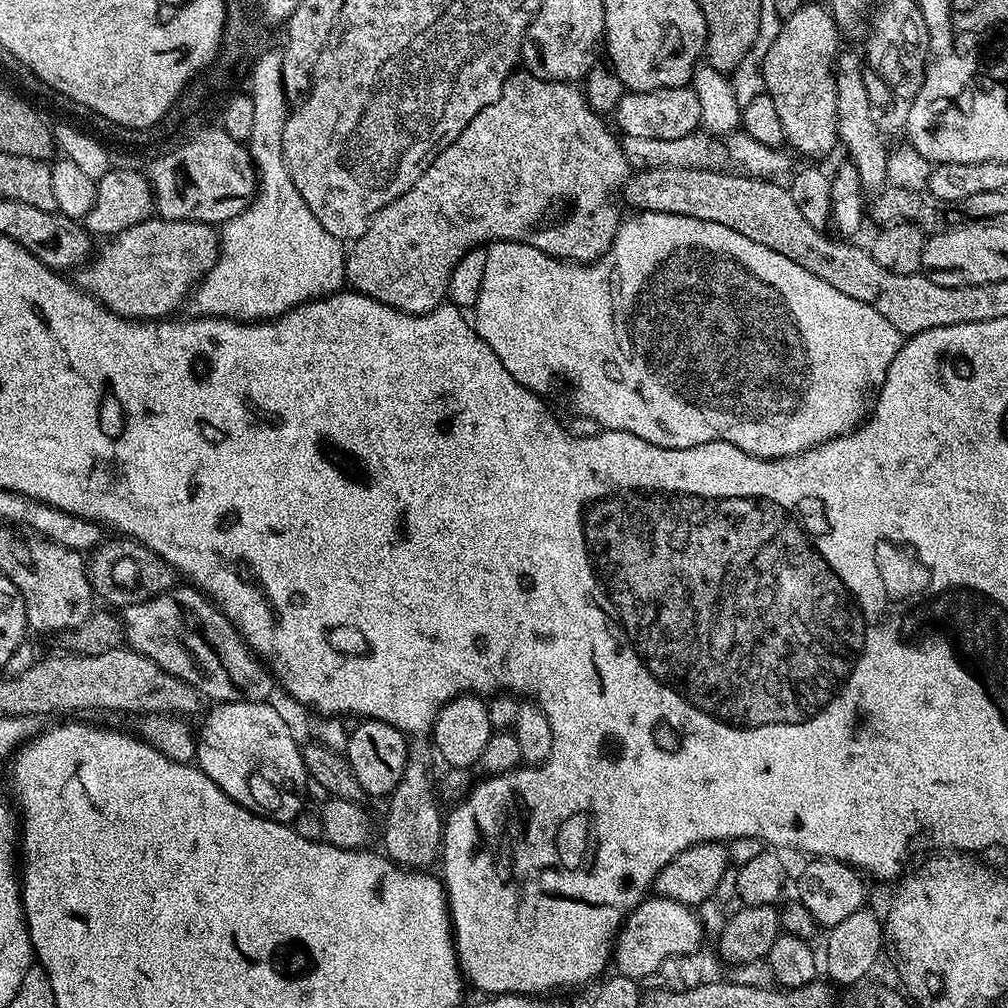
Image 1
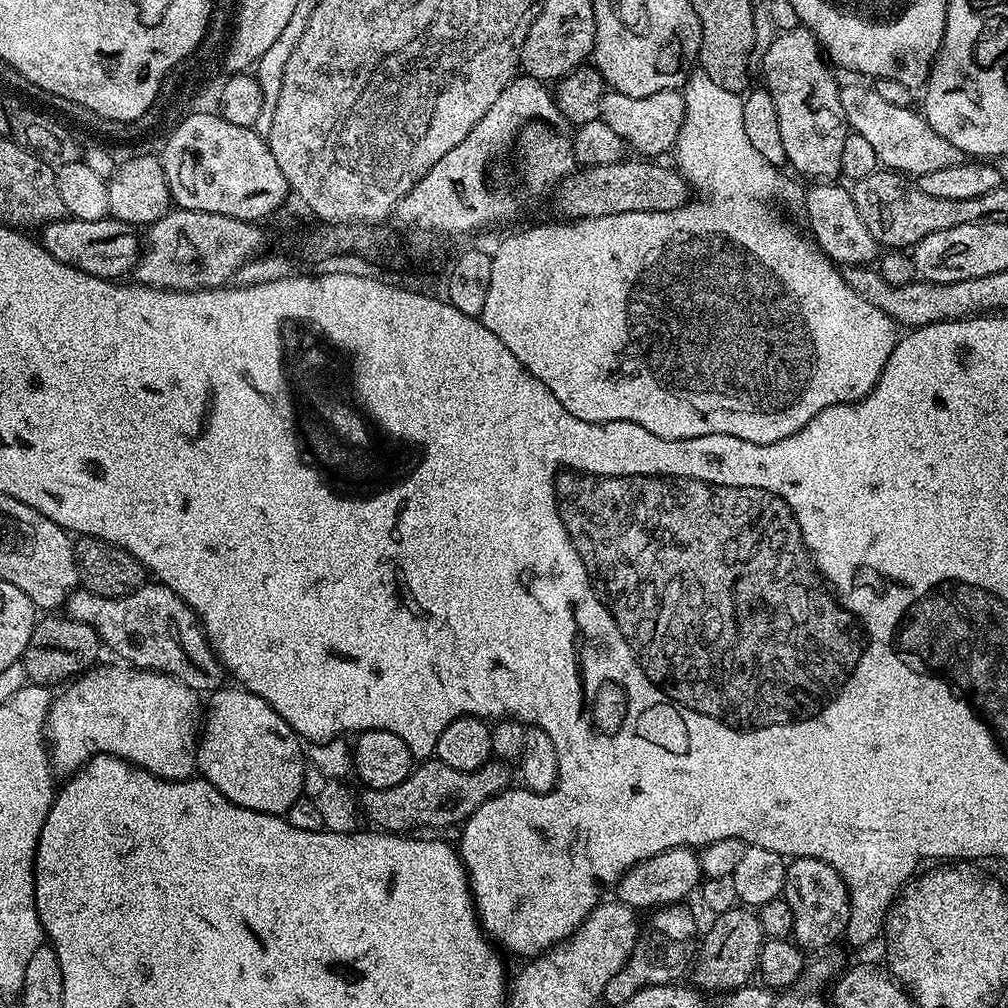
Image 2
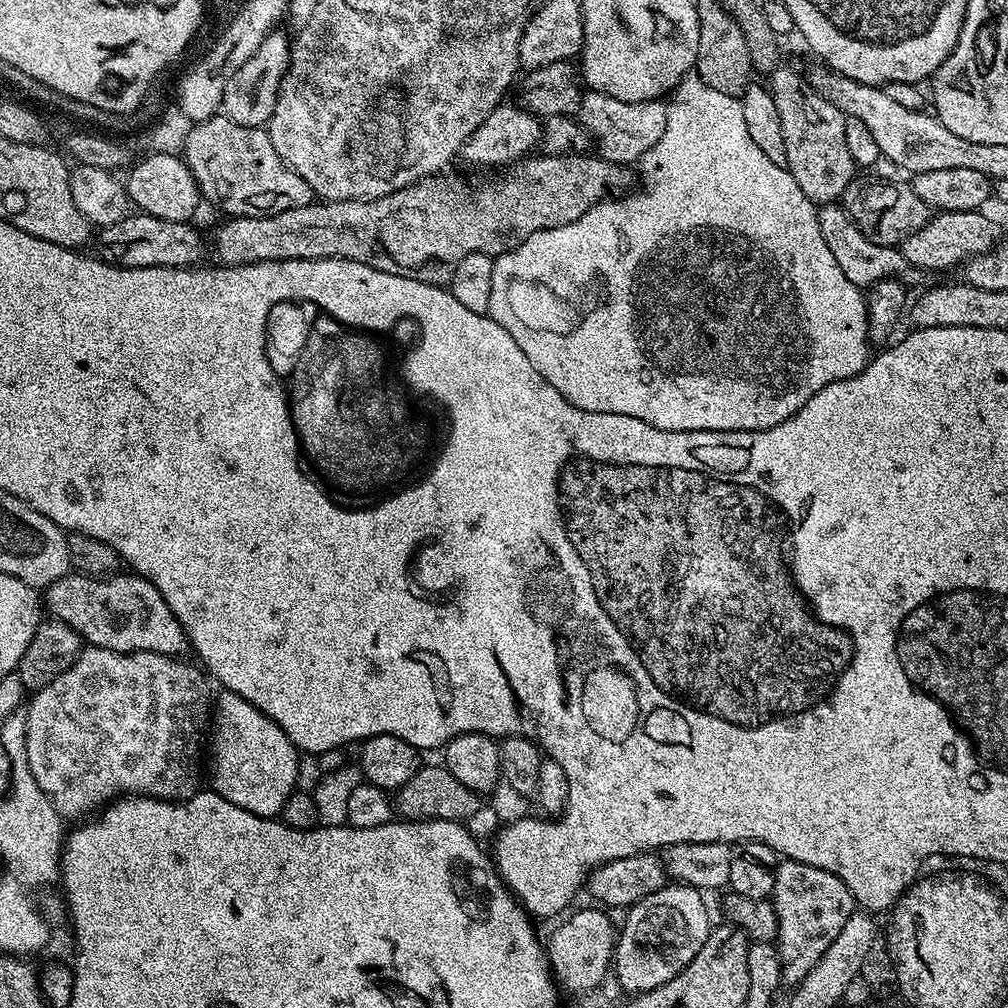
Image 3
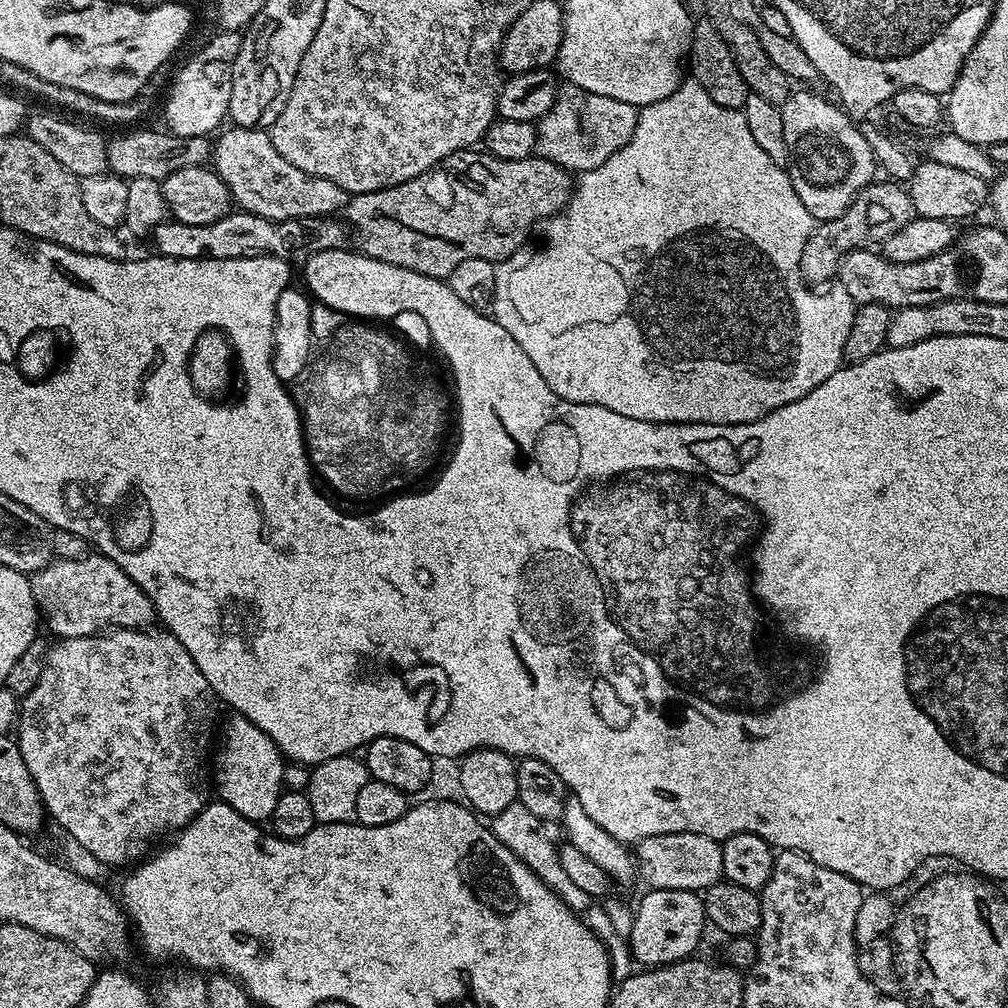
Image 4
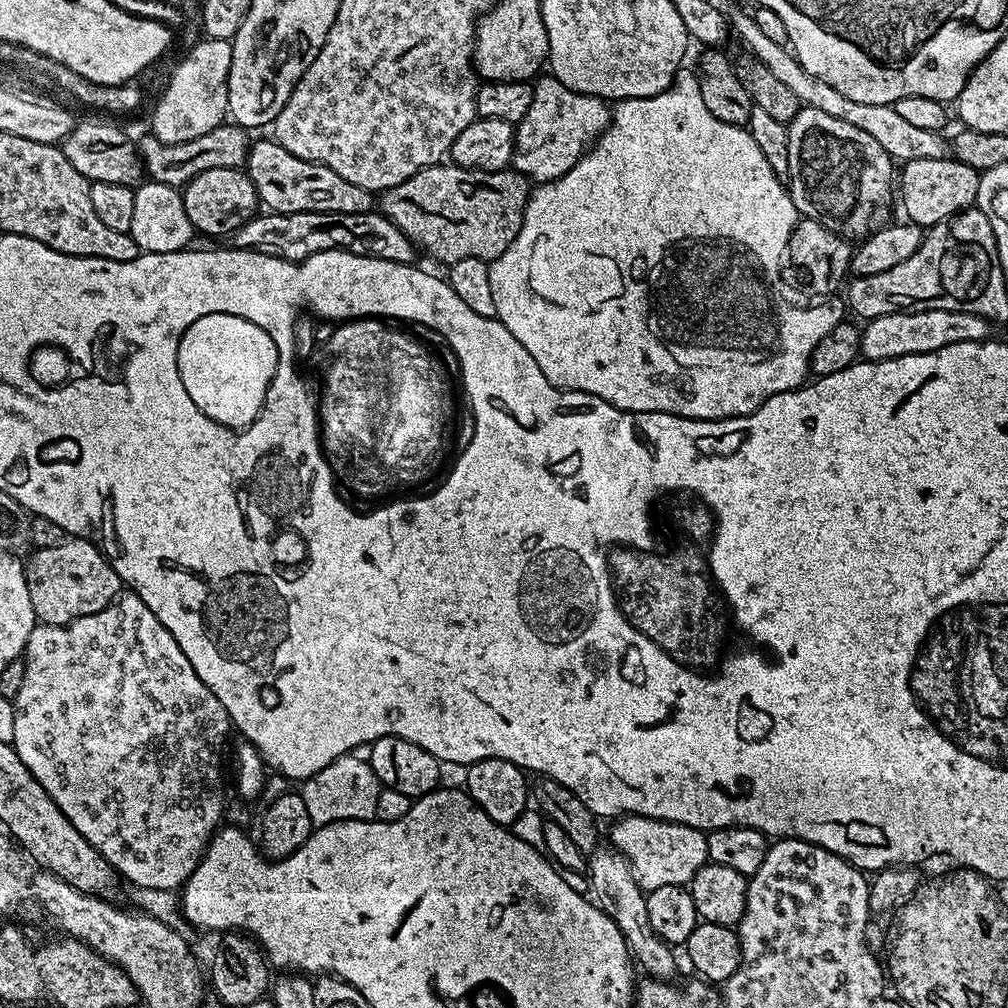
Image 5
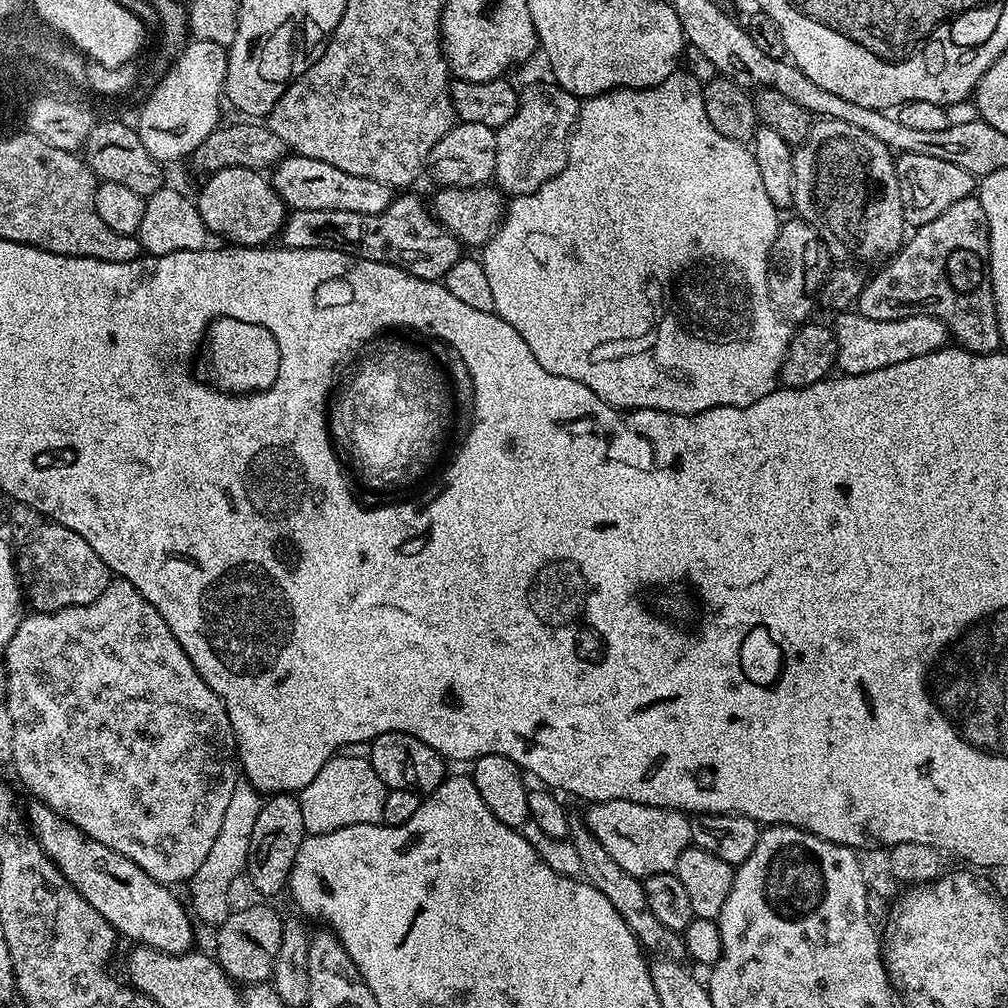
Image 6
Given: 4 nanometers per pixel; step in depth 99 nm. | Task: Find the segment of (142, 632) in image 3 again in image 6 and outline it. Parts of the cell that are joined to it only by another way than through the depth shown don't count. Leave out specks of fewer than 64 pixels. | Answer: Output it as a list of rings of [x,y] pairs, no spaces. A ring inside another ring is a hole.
[[[45,523],[40,533],[23,545],[18,552],[16,571],[23,595],[37,612],[57,612],[63,608],[86,606],[106,590],[110,583],[107,566],[94,554],[94,546],[74,530],[61,524]]]

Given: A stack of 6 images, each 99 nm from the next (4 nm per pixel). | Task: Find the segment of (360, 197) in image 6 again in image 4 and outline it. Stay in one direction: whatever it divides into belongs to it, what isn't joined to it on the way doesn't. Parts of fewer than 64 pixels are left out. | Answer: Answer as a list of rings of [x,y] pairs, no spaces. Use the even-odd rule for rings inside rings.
[[[228,126],[216,138],[210,148],[210,164],[224,179],[237,209],[252,212],[267,220],[299,220],[306,216],[330,216],[339,213],[350,199],[349,193],[344,192],[342,186],[330,182],[330,178],[318,178],[314,174],[298,170],[298,166],[290,166],[290,162],[286,162],[286,158],[282,158],[282,154],[274,150],[274,142],[267,131]]]

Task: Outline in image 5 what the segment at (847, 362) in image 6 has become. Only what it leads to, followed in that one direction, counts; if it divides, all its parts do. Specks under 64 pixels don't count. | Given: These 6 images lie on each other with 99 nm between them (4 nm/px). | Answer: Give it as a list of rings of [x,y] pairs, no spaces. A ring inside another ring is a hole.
[[[922,310],[921,312],[895,312],[879,316],[867,321],[860,334],[860,354],[866,360],[885,360],[886,358],[902,358],[906,354],[926,354],[934,350],[942,350],[942,346],[950,346],[954,342],[978,342],[987,340],[993,335],[992,321],[978,314],[966,314],[962,310]]]

